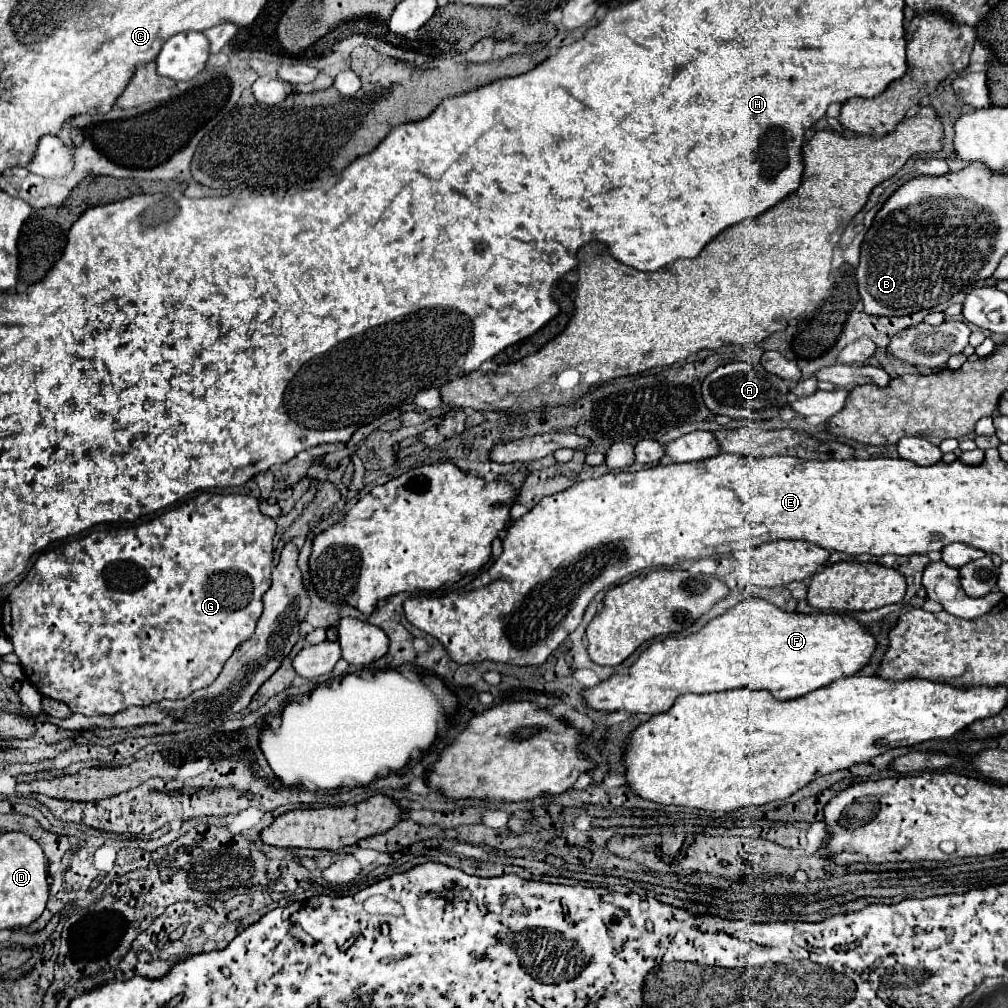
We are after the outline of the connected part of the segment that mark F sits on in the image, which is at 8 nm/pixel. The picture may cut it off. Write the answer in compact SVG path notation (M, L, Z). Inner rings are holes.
M748 597L736 607L728 609L724 615L712 619L702 631L690 637L668 637L664 641L652 643L626 673L616 673L608 681L584 689L584 699L592 709L650 715L668 711L674 705L676 697L686 693L716 693L740 687L766 689L776 699L786 701L812 693L838 679L854 677L870 663L876 647L878 639L850 615L788 613L764 599Z

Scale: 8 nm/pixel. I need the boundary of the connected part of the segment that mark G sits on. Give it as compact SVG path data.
M200 493L182 505L146 521L140 525L126 525L110 531L92 531L80 539L62 543L56 549L48 549L38 555L34 567L24 581L12 589L2 607L2 629L14 645L14 653L20 659L26 681L36 685L38 691L50 699L66 703L72 713L86 717L92 715L116 715L128 707L148 707L162 699L184 699L190 693L208 687L234 653L234 649L254 635L256 623L262 613L262 595L272 585L272 537L276 531L274 519L266 517L258 509L258 499L248 495L222 495Z

